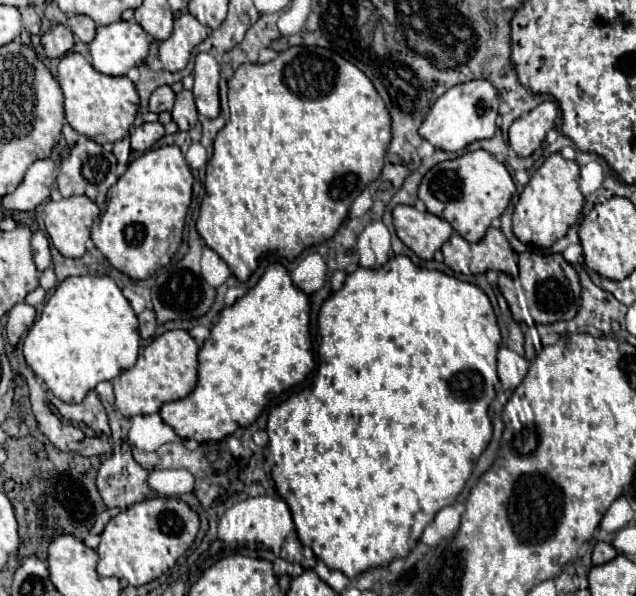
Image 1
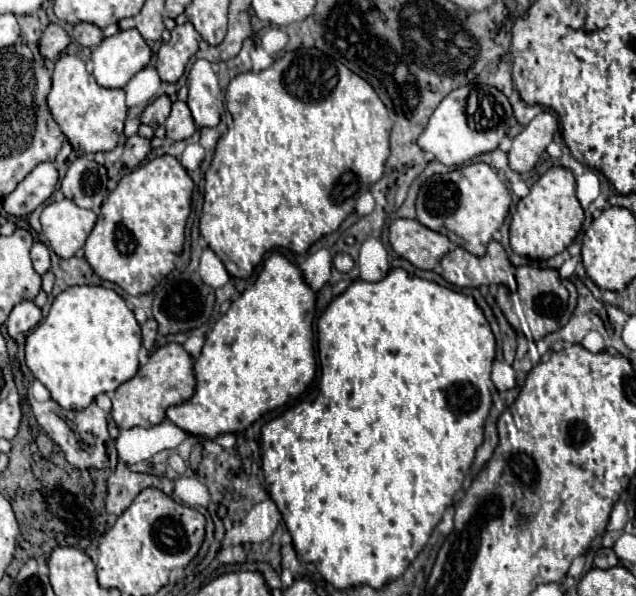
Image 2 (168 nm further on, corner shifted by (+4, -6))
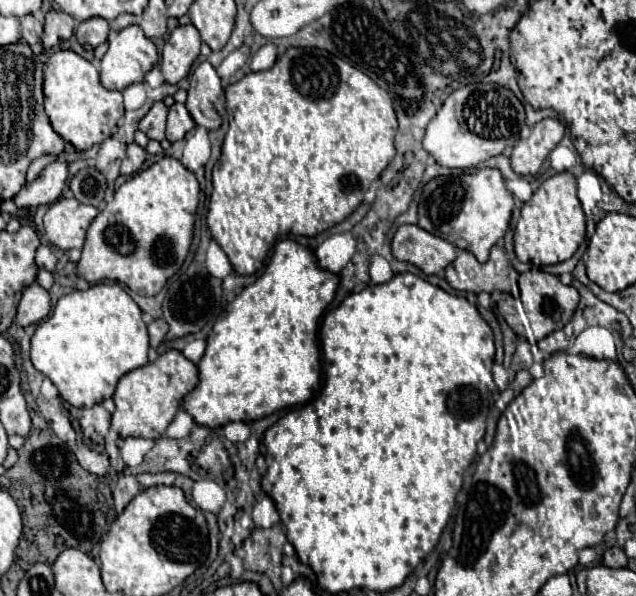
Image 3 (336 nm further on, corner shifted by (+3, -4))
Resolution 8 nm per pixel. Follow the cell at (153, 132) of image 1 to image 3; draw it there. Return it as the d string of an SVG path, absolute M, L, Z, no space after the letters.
M135 142L129 144L129 146L127 146L127 156L125 156L125 160L121 162L121 174L131 176L131 174L139 172L141 166L143 166L143 162L145 162L145 150L143 150L141 146L137 146Z

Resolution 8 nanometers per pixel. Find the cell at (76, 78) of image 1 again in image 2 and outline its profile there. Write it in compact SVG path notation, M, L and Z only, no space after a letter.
M68 54L58 58L52 72L52 92L48 96L48 108L76 152L78 148L84 154L108 152L116 148L128 114L124 98L126 96L122 90L110 90L98 86L80 58Z

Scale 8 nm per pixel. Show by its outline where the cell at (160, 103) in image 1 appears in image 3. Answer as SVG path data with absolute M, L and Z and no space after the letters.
M157 102L149 114L139 122L139 130L147 134L151 140L163 140L165 138L165 122L167 122L167 108L163 102Z

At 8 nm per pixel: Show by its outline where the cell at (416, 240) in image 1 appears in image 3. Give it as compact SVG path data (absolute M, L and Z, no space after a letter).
M411 224L399 226L393 236L391 248L397 260L409 262L425 274L439 274L457 256L457 248L451 242Z

